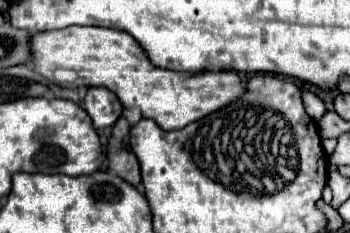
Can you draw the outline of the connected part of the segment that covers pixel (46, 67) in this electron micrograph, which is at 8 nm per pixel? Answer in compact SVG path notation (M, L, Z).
M64 27L56 31L44 31L32 35L32 61L36 71L48 81L56 81L60 69L74 71L74 79L68 87L108 87L118 95L126 109L138 107L146 119L154 119L162 129L182 129L196 119L202 119L226 103L234 103L246 93L236 71L170 71L150 65L150 59L138 41L124 31L104 27Z

